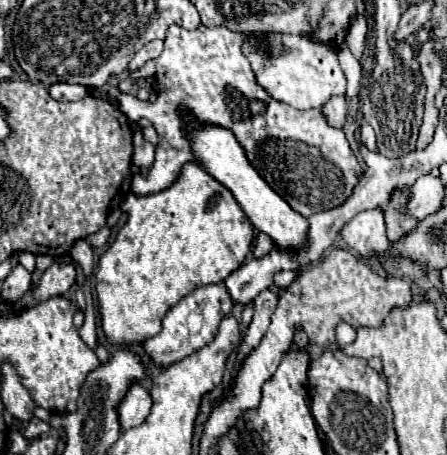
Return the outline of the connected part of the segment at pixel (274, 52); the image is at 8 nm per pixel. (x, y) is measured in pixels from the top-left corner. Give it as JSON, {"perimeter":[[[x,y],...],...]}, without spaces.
{"perimeter":[[[256,33],[244,39],[242,53],[250,59],[256,83],[274,99],[296,109],[322,107],[328,97],[344,95],[346,77],[340,69],[334,47],[318,43],[310,37],[288,33]]]}

